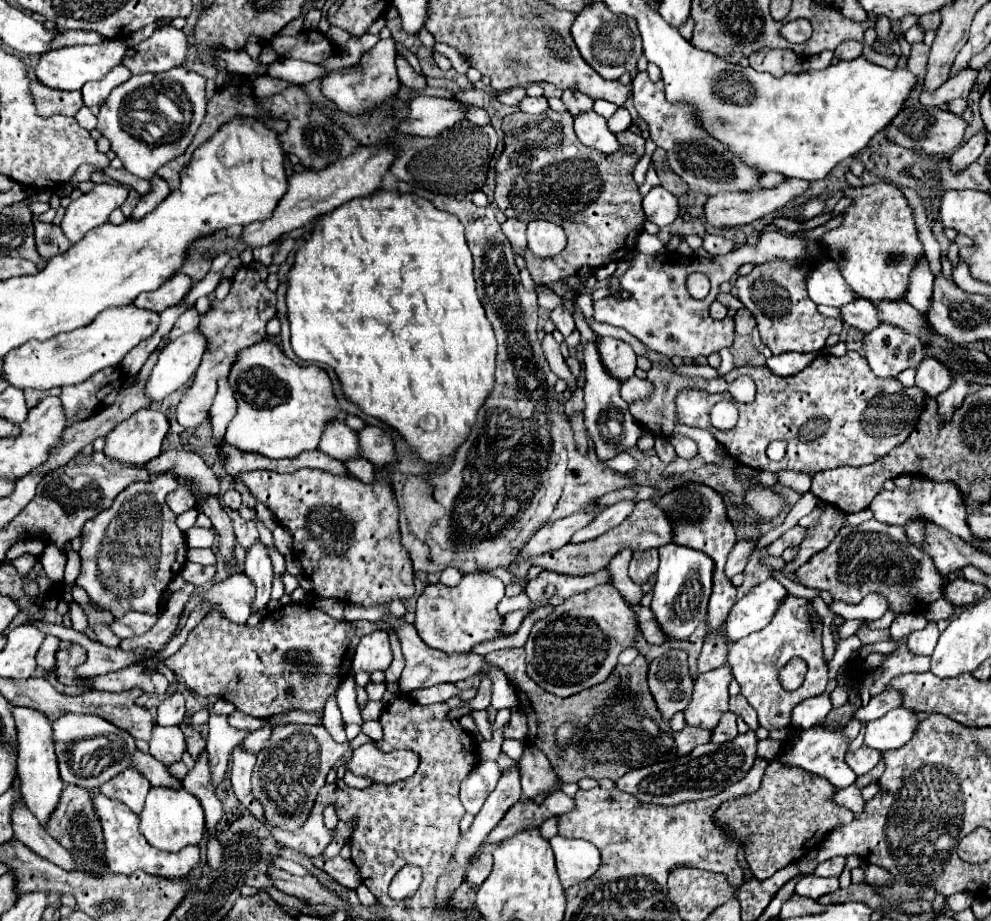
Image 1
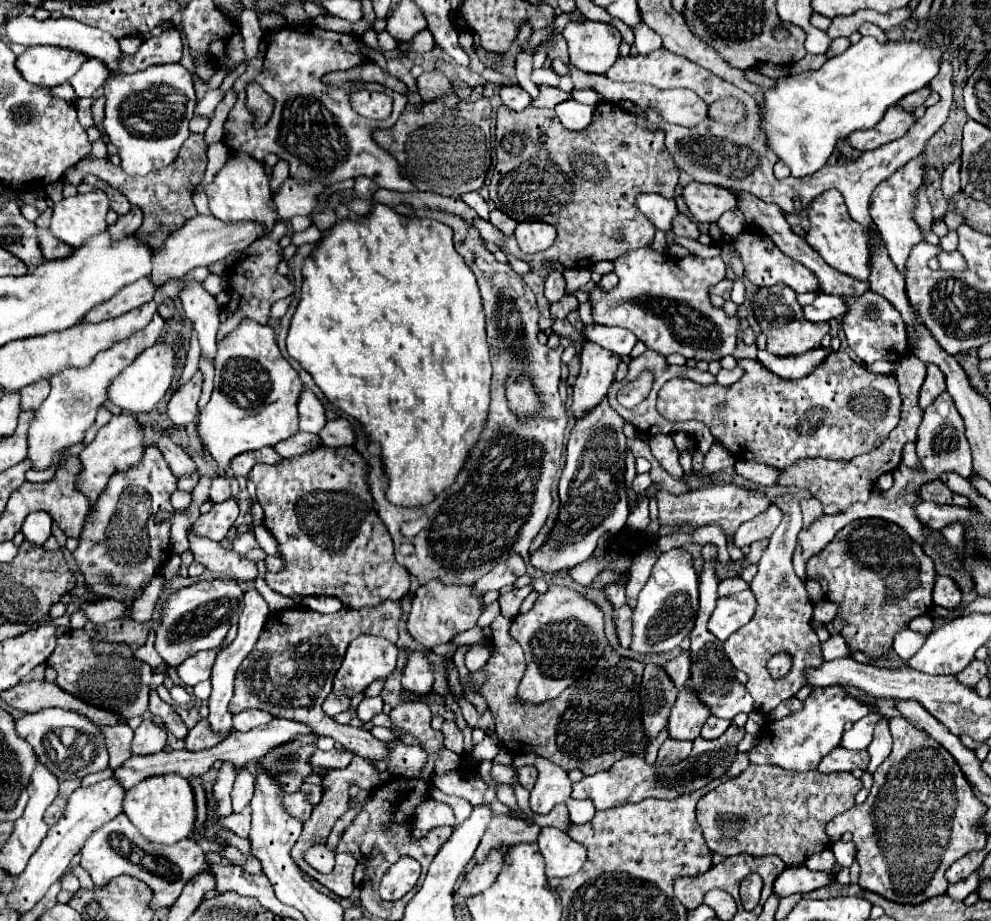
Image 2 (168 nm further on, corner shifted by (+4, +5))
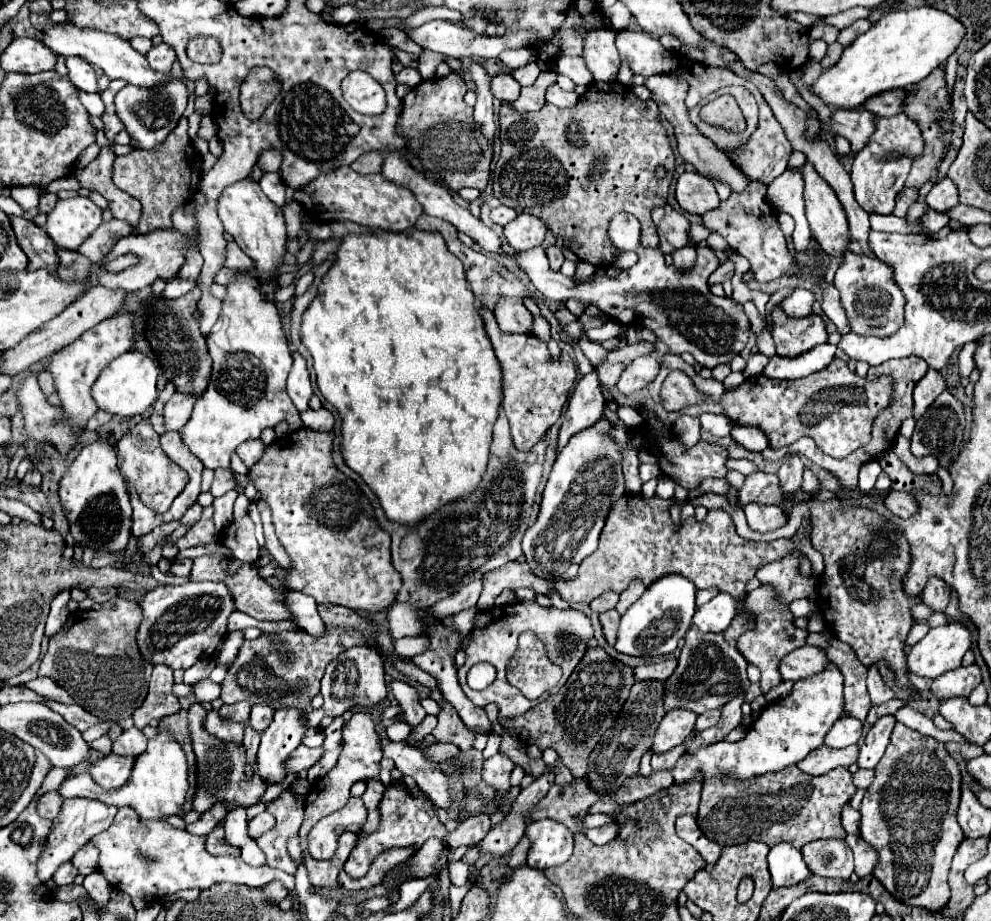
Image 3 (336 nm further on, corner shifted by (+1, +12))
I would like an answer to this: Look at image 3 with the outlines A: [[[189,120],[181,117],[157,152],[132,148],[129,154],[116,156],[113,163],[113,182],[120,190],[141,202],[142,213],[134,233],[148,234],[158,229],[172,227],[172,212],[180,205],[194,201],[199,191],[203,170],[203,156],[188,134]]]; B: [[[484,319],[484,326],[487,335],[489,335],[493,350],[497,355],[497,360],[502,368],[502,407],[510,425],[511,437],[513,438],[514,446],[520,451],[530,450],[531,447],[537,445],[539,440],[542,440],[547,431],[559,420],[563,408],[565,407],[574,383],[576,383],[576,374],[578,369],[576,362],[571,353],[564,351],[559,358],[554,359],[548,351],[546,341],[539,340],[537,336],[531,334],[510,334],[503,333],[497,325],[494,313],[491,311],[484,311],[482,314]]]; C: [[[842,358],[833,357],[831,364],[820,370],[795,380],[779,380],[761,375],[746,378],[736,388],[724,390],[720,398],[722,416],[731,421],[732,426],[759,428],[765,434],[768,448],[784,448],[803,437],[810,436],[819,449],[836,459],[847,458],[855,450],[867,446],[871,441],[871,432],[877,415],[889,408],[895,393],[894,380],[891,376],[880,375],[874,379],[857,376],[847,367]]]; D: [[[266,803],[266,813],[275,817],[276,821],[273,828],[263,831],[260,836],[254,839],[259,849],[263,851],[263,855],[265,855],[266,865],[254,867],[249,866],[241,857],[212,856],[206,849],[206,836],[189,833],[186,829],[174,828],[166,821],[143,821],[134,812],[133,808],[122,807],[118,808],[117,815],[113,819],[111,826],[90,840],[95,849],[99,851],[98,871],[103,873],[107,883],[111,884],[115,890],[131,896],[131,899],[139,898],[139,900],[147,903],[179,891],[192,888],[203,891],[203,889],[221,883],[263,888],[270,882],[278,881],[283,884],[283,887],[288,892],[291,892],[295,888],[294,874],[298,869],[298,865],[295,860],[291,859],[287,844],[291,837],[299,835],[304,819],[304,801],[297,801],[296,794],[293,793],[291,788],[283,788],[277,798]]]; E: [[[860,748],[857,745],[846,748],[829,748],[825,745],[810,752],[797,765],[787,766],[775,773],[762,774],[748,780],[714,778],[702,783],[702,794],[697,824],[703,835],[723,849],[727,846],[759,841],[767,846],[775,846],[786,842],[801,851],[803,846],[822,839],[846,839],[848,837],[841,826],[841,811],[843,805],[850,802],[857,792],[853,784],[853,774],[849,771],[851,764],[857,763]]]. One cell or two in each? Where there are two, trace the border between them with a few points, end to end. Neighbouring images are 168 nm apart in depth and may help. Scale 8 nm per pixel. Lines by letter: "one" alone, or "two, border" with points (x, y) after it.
A: one
B: one
C: one
D: two, border (265, 865), (286, 871), (293, 876)
E: two, border (795, 765), (802, 771), (812, 775), (820, 775), (839, 766), (846, 767)

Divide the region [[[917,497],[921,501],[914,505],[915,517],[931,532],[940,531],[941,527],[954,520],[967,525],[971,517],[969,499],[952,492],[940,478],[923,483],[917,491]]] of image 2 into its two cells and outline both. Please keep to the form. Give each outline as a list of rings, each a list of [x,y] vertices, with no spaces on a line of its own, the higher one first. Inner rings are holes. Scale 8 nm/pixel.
[[[940,478],[923,483],[917,491],[921,500],[933,501],[944,505],[953,505],[968,508],[969,499],[963,495],[952,492]]]
[[[926,500],[915,503],[914,512],[920,524],[927,527],[931,532],[940,531],[941,527],[954,520],[960,520],[961,523],[967,525],[967,521],[971,517],[969,508],[944,505]]]

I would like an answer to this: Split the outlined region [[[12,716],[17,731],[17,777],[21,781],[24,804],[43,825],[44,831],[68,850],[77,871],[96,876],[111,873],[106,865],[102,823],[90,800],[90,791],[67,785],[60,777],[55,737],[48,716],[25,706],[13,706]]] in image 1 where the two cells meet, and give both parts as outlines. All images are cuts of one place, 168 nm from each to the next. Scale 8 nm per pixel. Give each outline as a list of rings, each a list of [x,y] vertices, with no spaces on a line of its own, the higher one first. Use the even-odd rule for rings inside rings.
[[[13,706],[12,716],[17,731],[16,747],[19,757],[17,777],[21,781],[24,804],[40,821],[40,825],[44,825],[56,809],[66,785],[60,777],[52,723],[44,712],[25,706]]]
[[[66,784],[56,809],[50,814],[43,827],[53,840],[68,850],[73,863],[77,866],[77,871],[96,876],[111,873],[106,865],[102,823],[90,800],[90,791],[86,788]]]

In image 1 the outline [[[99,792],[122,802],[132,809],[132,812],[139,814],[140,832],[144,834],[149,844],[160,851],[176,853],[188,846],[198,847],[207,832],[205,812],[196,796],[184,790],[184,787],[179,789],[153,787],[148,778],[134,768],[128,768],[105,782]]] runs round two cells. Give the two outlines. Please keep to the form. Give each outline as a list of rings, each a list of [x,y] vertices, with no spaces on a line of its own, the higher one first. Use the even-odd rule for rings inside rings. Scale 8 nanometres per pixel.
[[[128,768],[114,778],[105,782],[99,792],[114,800],[122,802],[132,812],[140,815],[148,792],[152,789],[148,778],[134,768]]]
[[[152,787],[140,812],[140,832],[154,848],[168,853],[180,852],[182,848],[197,846],[207,832],[202,804],[183,788]]]

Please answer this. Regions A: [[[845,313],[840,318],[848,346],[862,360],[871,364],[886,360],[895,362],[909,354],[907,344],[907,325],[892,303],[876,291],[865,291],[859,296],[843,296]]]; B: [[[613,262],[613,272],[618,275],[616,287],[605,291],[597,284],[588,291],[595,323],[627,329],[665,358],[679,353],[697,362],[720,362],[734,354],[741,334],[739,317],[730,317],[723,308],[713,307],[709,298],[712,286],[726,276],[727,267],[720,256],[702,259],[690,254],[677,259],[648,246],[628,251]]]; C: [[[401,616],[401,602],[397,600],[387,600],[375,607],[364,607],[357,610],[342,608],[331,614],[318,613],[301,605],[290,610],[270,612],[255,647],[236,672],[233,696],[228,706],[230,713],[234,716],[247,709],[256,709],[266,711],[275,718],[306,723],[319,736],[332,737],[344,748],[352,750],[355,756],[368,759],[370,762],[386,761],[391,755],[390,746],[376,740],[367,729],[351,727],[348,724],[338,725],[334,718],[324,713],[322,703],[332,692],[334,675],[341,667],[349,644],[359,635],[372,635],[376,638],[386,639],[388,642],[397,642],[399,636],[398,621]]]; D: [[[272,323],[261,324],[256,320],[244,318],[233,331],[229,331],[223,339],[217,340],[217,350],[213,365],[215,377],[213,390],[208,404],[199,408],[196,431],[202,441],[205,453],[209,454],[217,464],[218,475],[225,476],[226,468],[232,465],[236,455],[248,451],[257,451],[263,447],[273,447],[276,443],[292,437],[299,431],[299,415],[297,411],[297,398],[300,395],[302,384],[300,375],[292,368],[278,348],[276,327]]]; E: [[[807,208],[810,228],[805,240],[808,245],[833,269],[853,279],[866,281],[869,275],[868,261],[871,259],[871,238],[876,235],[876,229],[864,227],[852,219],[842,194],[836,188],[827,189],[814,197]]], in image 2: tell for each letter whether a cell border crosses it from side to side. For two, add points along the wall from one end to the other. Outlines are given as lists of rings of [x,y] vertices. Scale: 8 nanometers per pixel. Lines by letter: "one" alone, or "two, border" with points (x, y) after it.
A: one
B: one
C: one
D: one
E: one

